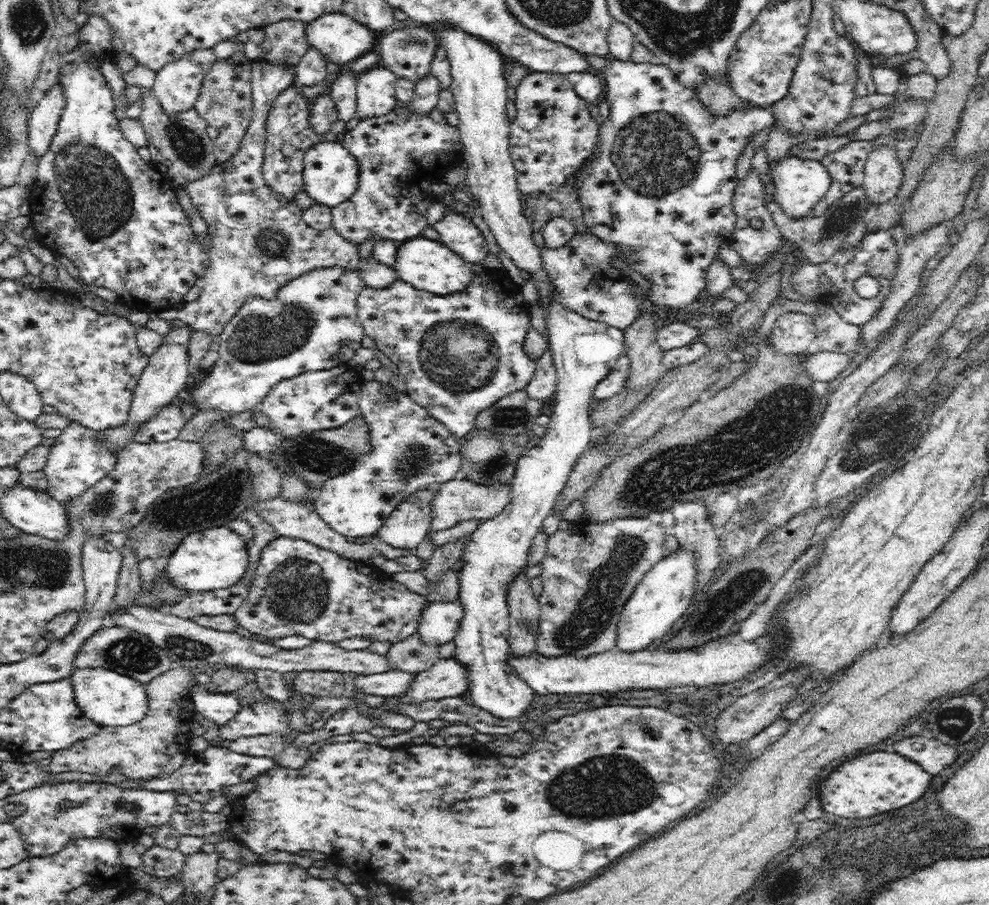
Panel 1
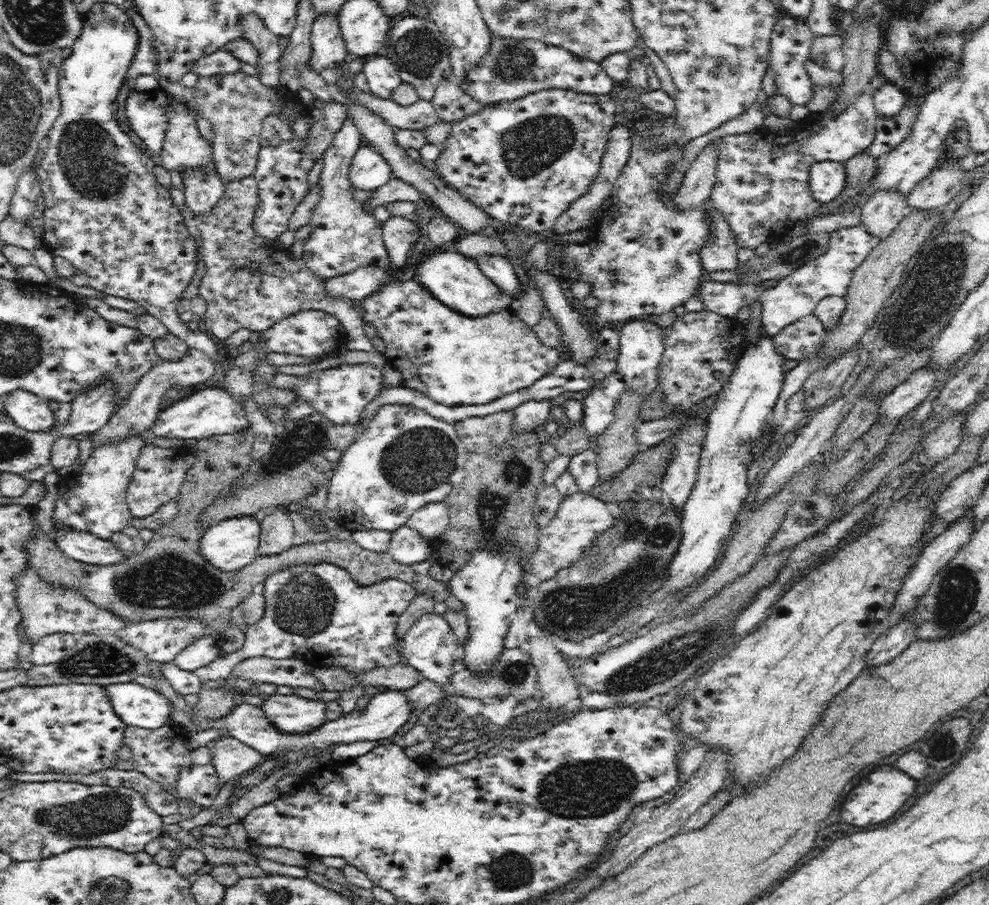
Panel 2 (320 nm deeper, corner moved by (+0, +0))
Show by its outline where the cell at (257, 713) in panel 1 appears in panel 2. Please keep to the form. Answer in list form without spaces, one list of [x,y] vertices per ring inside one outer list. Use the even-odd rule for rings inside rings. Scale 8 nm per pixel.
[[[276,693],[264,698],[260,711],[278,735],[296,735],[310,733],[325,722],[325,703]]]

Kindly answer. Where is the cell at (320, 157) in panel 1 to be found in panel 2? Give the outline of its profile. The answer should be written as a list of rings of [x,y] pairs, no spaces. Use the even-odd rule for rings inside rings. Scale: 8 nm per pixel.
[[[363,143],[354,152],[346,176],[354,190],[366,190],[366,192],[378,189],[392,178],[385,158],[367,143]]]

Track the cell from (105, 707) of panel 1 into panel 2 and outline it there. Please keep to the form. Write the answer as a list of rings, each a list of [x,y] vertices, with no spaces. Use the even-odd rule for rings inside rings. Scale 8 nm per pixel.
[[[137,680],[104,684],[100,687],[106,693],[112,711],[125,726],[133,729],[160,728],[171,713],[170,705],[164,695],[138,684]]]

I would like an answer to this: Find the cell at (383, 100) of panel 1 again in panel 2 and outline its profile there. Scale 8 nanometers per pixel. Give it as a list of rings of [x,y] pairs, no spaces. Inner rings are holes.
[[[387,56],[367,58],[363,62],[362,72],[371,92],[380,98],[390,99],[394,89],[403,82]]]

